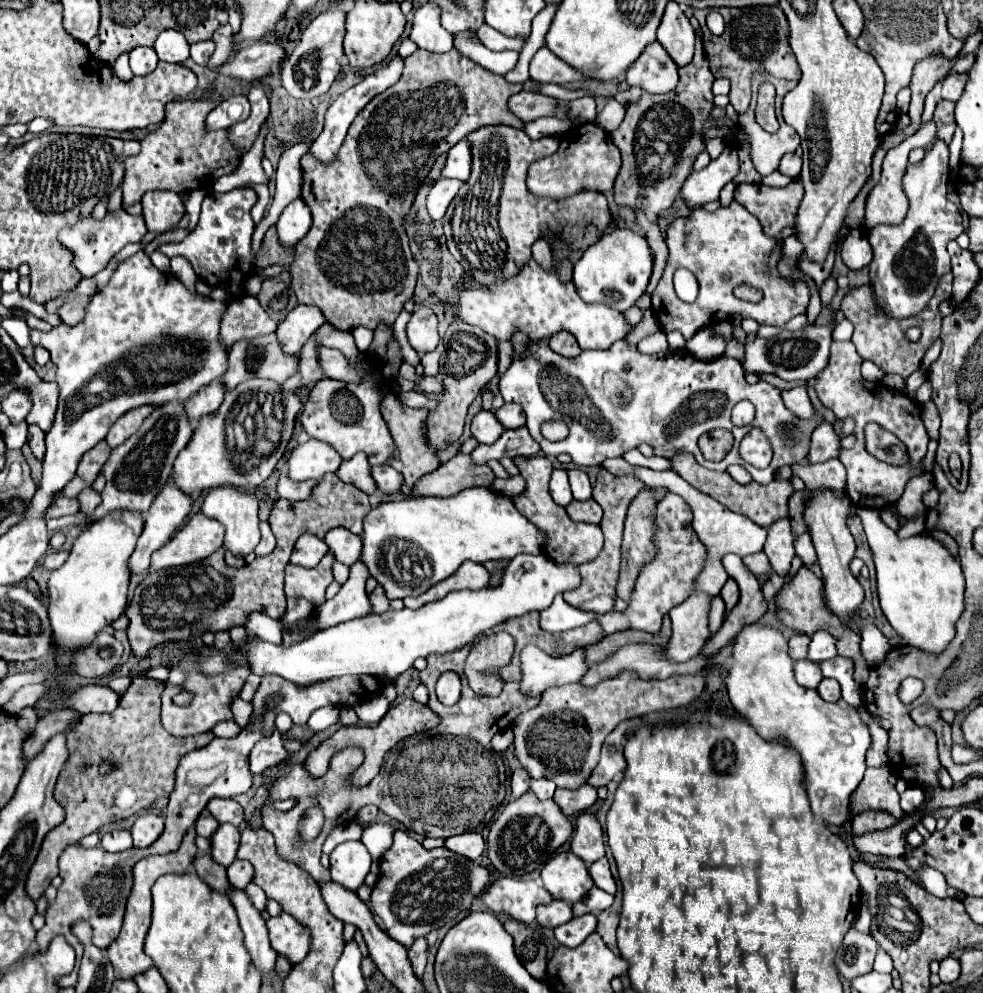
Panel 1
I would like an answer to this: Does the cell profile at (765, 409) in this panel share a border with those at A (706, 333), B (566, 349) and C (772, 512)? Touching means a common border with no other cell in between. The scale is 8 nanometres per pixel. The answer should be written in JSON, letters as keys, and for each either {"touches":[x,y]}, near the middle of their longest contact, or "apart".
{"A":{"touches":[698,358]},"B":{"touches":[560,354]},"C":{"touches":[698,462]}}

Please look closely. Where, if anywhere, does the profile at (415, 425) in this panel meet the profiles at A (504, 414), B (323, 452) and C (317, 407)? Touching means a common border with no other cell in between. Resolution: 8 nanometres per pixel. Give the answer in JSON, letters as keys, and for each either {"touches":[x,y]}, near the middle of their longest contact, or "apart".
{"A":"apart","B":"apart","C":{"touches":[384,419]}}

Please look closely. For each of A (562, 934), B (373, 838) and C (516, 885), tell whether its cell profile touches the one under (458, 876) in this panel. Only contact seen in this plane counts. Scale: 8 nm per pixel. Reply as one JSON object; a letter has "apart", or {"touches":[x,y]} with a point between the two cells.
{"A":"apart","B":{"touches":[384,852]},"C":{"touches":[485,889]}}

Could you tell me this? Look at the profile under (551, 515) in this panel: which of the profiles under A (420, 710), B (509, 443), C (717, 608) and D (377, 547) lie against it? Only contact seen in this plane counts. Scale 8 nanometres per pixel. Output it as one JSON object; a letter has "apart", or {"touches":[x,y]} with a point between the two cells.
{"A":"apart","B":{"touches":[526,456]},"C":"apart","D":{"touches":[530,521]}}

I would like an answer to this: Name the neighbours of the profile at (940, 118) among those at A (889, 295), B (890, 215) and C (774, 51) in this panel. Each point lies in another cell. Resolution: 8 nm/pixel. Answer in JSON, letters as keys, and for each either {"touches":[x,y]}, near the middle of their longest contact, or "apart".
{"A":{"touches":[936,142]},"B":{"touches":[933,133]},"C":"apart"}

